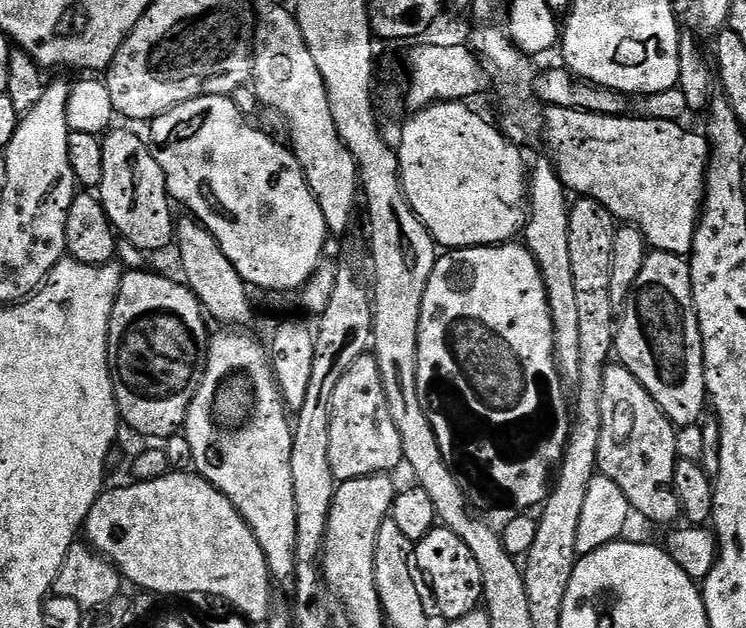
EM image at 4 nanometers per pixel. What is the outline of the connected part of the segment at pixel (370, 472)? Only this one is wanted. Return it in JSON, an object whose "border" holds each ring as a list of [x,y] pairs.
{"border":[[[362,355],[354,362],[354,366],[346,370],[346,374],[342,374],[342,378],[338,378],[338,386],[334,386],[334,398],[330,398],[330,470],[338,482],[392,474],[396,467],[401,467],[403,458],[402,438],[398,438],[394,418],[390,418],[390,410],[386,406],[386,394],[382,390],[375,355]]]}

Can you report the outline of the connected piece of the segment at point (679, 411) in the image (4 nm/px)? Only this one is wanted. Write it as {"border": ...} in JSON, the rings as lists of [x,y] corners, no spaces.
{"border":[[[649,251],[622,311],[614,328],[614,352],[619,363],[642,382],[650,398],[654,398],[673,425],[695,425],[704,416],[704,408],[706,412],[706,393],[704,347],[692,301],[688,260],[669,252]]]}

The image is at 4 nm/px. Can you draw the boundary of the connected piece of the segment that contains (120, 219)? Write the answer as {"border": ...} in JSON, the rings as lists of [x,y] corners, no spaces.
{"border":[[[113,127],[102,140],[102,182],[98,189],[100,205],[106,210],[108,221],[121,237],[124,236],[136,248],[144,252],[160,252],[174,240],[174,215],[168,209],[170,197],[166,178],[162,174],[162,166],[154,158],[151,147],[145,137],[128,128]]]}

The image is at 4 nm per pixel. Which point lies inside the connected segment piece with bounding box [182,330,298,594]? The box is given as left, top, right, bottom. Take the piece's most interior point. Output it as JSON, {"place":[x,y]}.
{"place":[240,439]}

